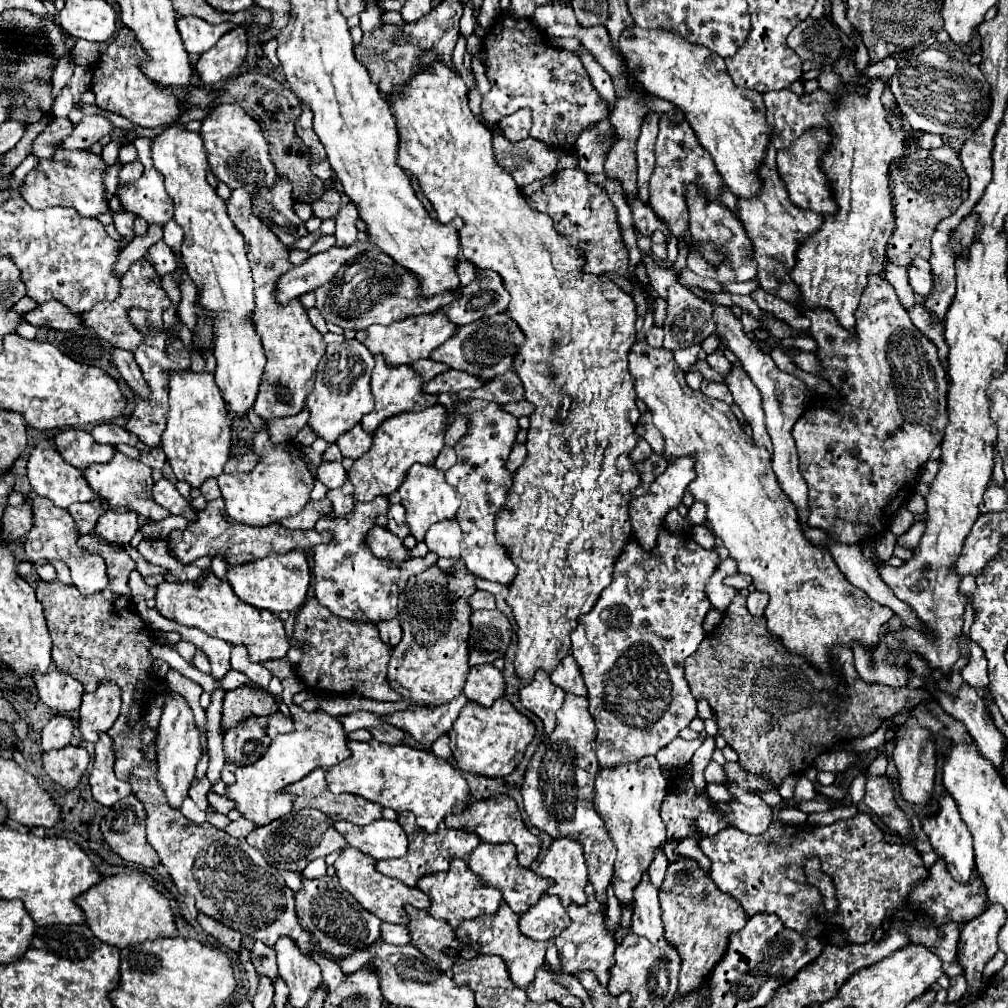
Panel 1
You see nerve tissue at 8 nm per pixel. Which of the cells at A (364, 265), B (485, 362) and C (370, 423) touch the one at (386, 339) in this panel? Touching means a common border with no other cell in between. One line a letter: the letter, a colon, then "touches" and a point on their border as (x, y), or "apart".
A: touches (394, 321)
B: touches (444, 341)
C: touches (389, 364)

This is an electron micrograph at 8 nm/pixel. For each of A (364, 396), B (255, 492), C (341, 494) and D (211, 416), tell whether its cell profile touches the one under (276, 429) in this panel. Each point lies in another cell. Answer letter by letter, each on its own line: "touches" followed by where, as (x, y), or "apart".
A: touches (308, 414)
B: touches (272, 441)
C: apart
D: apart

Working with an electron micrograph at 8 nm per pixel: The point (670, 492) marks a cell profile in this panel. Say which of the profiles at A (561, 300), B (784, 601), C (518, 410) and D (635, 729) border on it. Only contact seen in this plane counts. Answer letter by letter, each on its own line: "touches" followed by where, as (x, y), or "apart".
A: touches (629, 518)
B: touches (693, 467)
C: apart
D: touches (646, 549)

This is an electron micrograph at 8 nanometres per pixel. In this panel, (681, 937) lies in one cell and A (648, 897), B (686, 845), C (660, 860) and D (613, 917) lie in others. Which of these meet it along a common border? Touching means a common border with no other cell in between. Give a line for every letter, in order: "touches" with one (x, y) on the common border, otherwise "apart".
A: touches (661, 914)
B: touches (697, 863)
C: touches (664, 876)
D: apart

